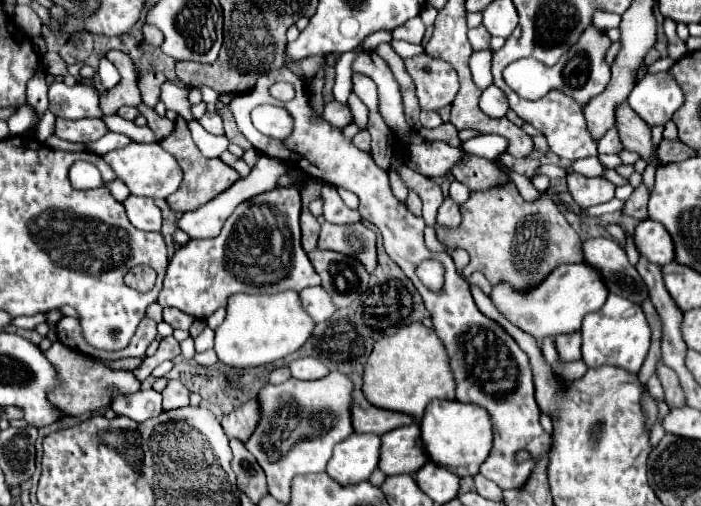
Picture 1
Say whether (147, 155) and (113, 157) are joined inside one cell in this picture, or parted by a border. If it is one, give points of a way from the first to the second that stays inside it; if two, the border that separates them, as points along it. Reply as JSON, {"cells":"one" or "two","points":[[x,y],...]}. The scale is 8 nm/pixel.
{"cells":"one","points":[[122,168]]}

